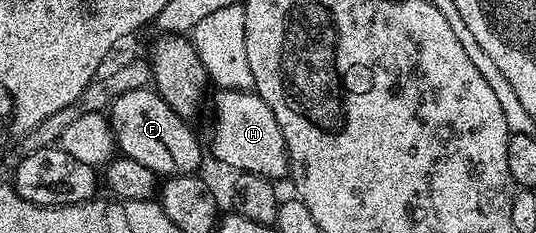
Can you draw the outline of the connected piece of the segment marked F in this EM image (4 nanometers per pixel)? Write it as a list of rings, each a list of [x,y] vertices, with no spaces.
[[[145,87],[122,94],[109,106],[108,119],[119,153],[133,158],[157,176],[186,176],[200,170],[202,150],[187,126],[189,123],[155,89]]]

